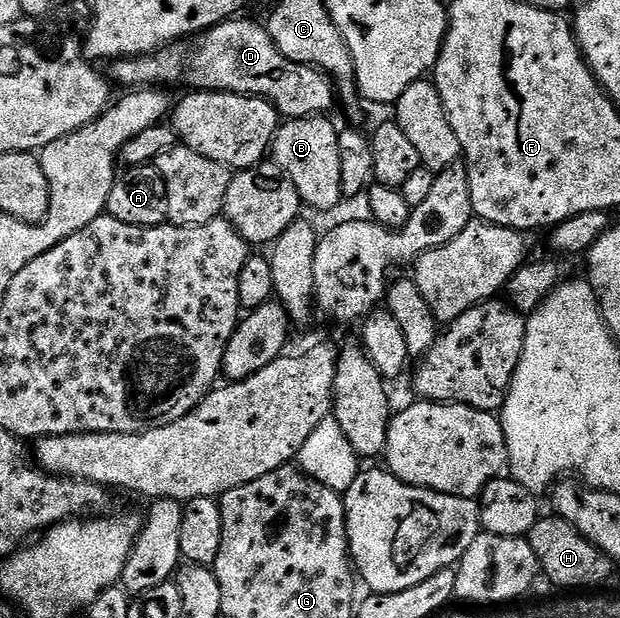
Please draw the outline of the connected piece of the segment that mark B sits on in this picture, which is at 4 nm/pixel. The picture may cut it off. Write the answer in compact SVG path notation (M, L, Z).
M327 116L318 118L292 118L284 121L275 133L269 151L277 168L297 188L299 201L315 210L335 210L344 201L341 184L341 152L339 130Z

